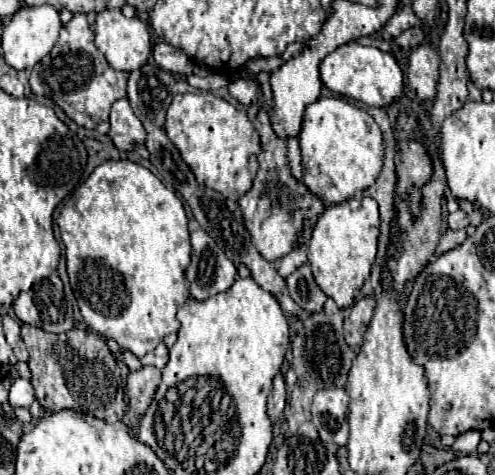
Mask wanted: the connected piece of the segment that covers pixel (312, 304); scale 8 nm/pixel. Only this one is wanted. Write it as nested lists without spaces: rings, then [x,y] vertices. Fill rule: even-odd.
[[[309,262],[299,266],[289,278],[287,278],[287,286],[289,286],[289,294],[291,298],[305,310],[305,312],[321,312],[323,304],[327,302],[325,292],[315,284],[313,274],[311,274],[311,266]]]

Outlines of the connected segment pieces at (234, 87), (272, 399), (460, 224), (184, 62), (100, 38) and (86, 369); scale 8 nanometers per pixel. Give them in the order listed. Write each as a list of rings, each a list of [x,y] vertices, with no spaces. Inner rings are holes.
[[[233,80],[231,84],[229,84],[229,94],[235,98],[235,100],[239,100],[241,104],[245,104],[245,106],[249,106],[253,100],[257,100],[257,96],[259,96],[259,84],[257,82],[253,82],[253,80]]]
[[[279,372],[275,378],[273,378],[273,390],[269,394],[269,402],[267,402],[267,410],[269,410],[269,416],[271,420],[277,420],[281,414],[283,414],[283,408],[285,408],[285,380],[283,380],[283,374]]]
[[[457,210],[457,212],[453,212],[453,214],[447,216],[447,224],[449,224],[449,228],[453,228],[453,230],[467,228],[467,226],[469,226],[469,218],[467,218],[467,214],[465,214],[463,210]]]
[[[165,42],[157,44],[153,48],[153,58],[155,58],[157,66],[163,68],[163,70],[167,70],[167,72],[183,74],[183,76],[191,74],[193,62],[189,60],[189,56],[183,50],[179,50],[179,48],[171,46],[171,44],[165,44]]]
[[[103,10],[97,14],[97,20],[95,20],[95,44],[105,54],[111,68],[131,72],[135,68],[141,68],[151,54],[149,26],[137,16],[125,18],[121,10]]]
[[[23,324],[21,338],[29,352],[29,368],[33,372],[31,384],[35,388],[37,402],[47,412],[69,408],[75,412],[99,416],[111,424],[123,418],[127,404],[123,400],[121,372],[115,356],[97,332],[73,328],[63,334],[51,334]]]

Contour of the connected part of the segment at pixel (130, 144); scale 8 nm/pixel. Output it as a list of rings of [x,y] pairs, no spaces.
[[[127,98],[117,100],[111,108],[109,136],[119,150],[137,150],[145,144],[145,128],[133,114]]]

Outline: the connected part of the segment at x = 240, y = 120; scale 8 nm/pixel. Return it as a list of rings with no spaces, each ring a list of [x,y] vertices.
[[[211,92],[173,96],[167,110],[167,136],[179,148],[181,158],[187,162],[199,184],[205,184],[235,202],[251,190],[259,166],[259,134],[247,114],[227,100],[213,96]]]

